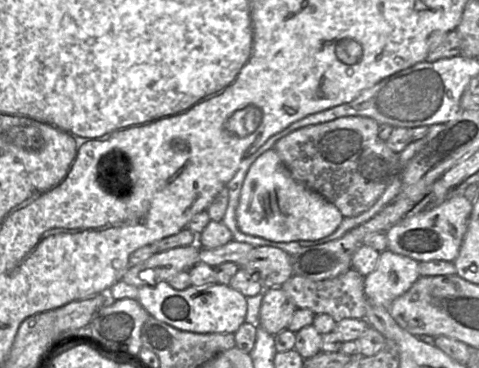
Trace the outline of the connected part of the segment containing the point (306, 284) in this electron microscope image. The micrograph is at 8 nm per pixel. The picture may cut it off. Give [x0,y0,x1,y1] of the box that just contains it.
[280,269,366,323]

